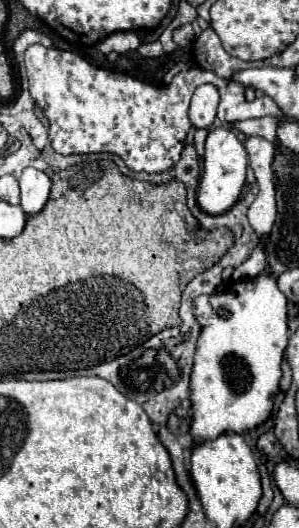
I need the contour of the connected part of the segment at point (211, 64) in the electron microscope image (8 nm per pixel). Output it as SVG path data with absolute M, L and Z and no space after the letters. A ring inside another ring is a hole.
M211 28L203 30L195 38L193 48L195 48L195 60L199 62L199 66L205 68L205 70L215 72L221 78L231 78L239 70L247 70L247 68L259 66L255 62L243 62L243 60L239 60L235 56L229 56L223 50L223 46L221 46L219 36Z

